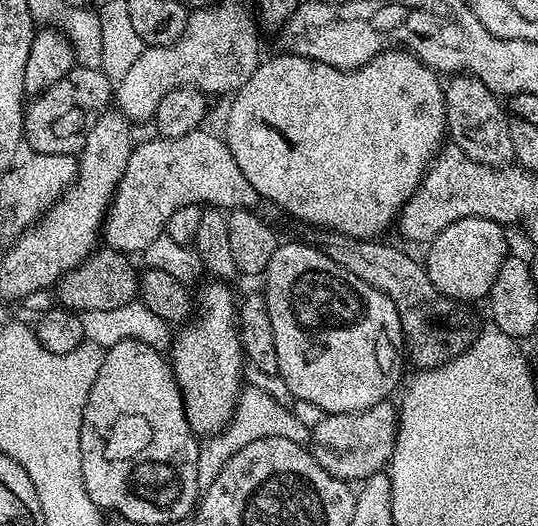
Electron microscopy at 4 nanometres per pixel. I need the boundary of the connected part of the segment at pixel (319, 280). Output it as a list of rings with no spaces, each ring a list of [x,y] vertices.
[[[296,239],[284,241],[278,245],[274,255],[270,258],[267,272],[263,274],[262,281],[264,281],[262,292],[270,311],[270,327],[274,327],[274,347],[278,351],[278,377],[284,380],[285,387],[298,400],[305,401],[308,405],[317,405],[318,408],[324,409],[320,411],[325,414],[357,413],[389,400],[393,396],[391,393],[395,391],[396,384],[400,381],[400,372],[403,371],[404,365],[406,366],[406,341],[400,332],[398,311],[388,296],[382,291],[378,291],[370,283],[358,279],[358,275],[350,275],[350,271],[346,271],[341,265],[334,263],[334,259],[322,255],[313,245],[303,244]]]

